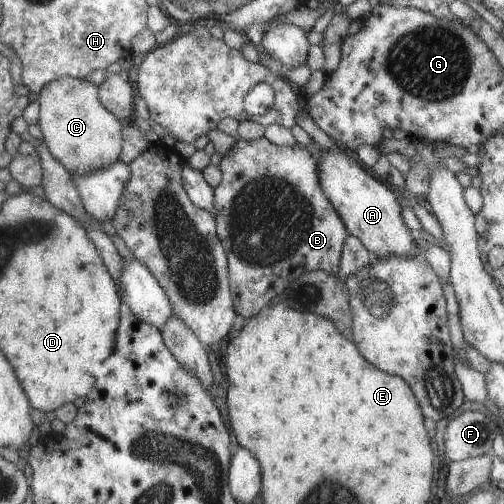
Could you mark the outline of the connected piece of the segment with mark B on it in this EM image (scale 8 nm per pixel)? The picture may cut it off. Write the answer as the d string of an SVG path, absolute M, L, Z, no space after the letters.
M264 137L236 142L221 156L221 181L214 189L213 213L216 232L229 250L229 286L233 286L233 307L236 314L249 319L260 313L266 304L289 282L303 272L321 271L339 275L340 252L348 230L343 220L325 198L317 180L316 160L303 146L274 146Z

